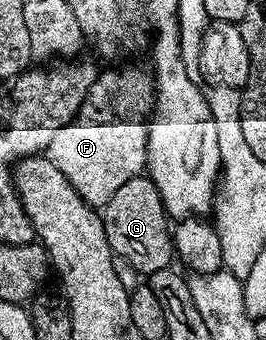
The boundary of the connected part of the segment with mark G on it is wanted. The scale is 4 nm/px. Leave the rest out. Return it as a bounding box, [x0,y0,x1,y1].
[103,175,174,274]

